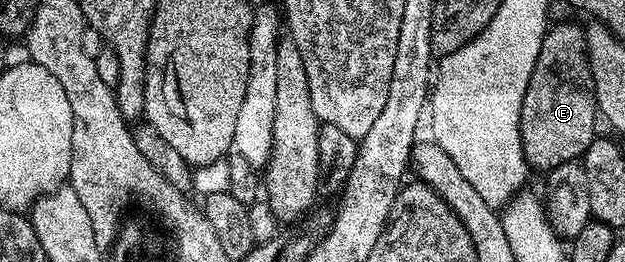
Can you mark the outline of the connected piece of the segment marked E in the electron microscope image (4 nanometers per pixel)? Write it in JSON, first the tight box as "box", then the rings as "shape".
{"box":[520,21,600,171],"shape":[[[562,21],[559,25],[551,24],[540,43],[540,55],[536,55],[536,67],[532,67],[528,91],[524,91],[524,103],[520,107],[520,137],[527,166],[531,170],[549,171],[569,161],[577,162],[594,141],[594,124],[599,124],[599,121],[600,114],[592,83],[592,67],[588,63],[586,50],[585,28],[581,24],[573,25],[570,21]]]}

